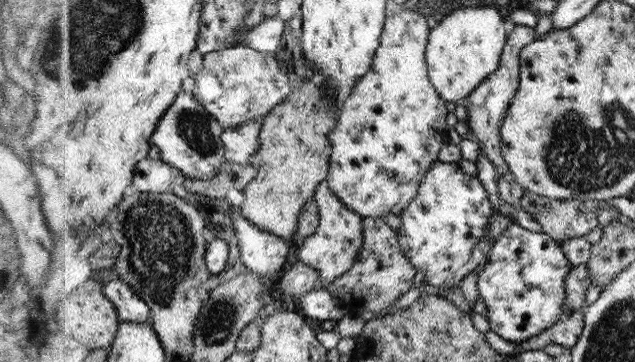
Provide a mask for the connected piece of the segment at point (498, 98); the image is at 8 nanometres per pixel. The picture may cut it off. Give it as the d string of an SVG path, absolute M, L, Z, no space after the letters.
M518 24L508 34L507 46L504 46L503 61L500 62L499 70L496 70L491 76L480 84L478 89L474 91L464 102L464 106L468 109L467 124L478 140L484 144L484 154L486 158L494 166L494 171L498 178L509 172L506 160L503 158L503 140L502 126L506 120L507 112L511 107L511 103L515 99L515 95L519 91L519 77L522 69L522 51L526 48L526 44L531 45L535 42L535 28Z

